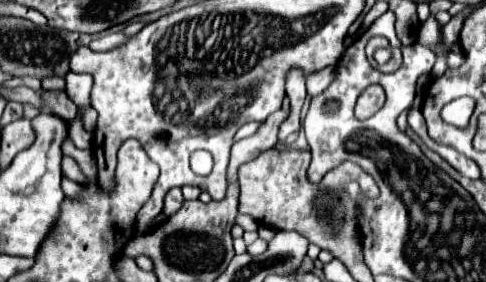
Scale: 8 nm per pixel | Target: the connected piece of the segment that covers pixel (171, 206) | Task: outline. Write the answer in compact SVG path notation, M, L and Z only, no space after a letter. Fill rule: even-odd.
M171 189L169 193L167 193L167 197L165 197L165 209L163 209L163 213L165 215L173 215L175 211L179 211L181 209L181 205L183 205L183 195L181 195L181 189Z

